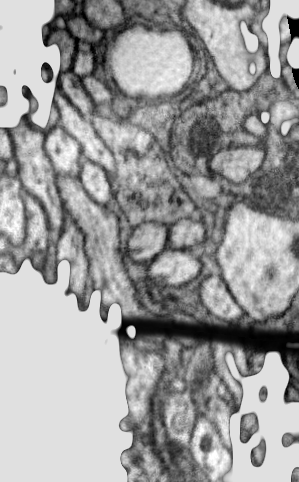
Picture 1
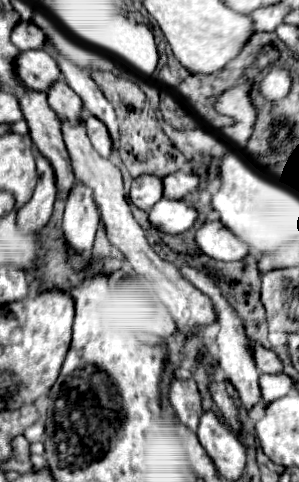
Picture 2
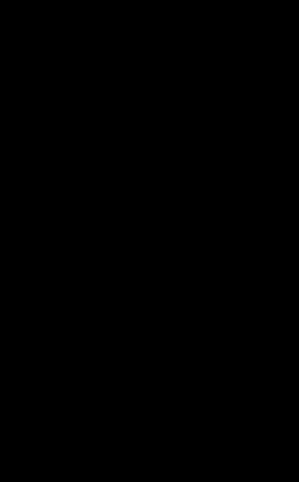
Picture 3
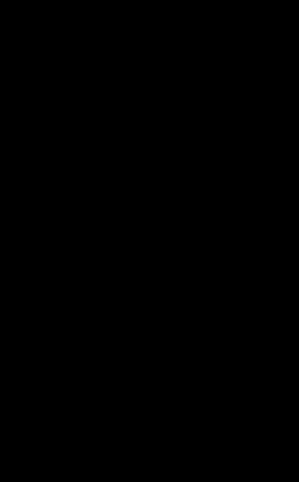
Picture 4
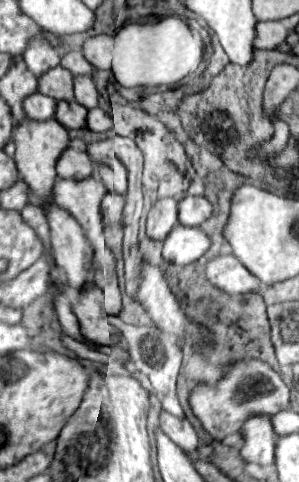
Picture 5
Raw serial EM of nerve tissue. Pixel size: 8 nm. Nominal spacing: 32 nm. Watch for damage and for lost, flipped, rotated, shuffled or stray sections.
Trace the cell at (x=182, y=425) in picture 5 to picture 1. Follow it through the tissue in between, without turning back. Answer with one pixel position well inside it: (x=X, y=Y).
(x=179, y=413)

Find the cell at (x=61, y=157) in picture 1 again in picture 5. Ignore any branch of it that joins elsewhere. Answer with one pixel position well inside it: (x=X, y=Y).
(x=76, y=166)

